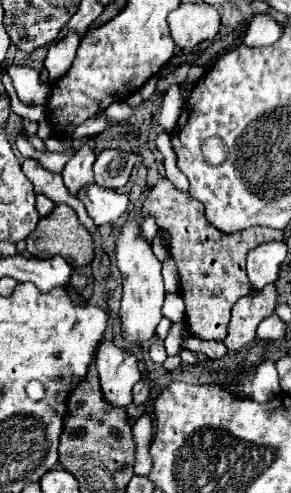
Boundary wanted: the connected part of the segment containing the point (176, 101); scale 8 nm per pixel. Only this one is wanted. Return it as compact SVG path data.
M174 83L174 85L170 85L170 89L164 93L164 99L162 99L160 117L158 117L158 125L162 127L162 131L170 133L176 127L182 105L184 105L184 101L182 101L182 93L180 93L180 85Z

